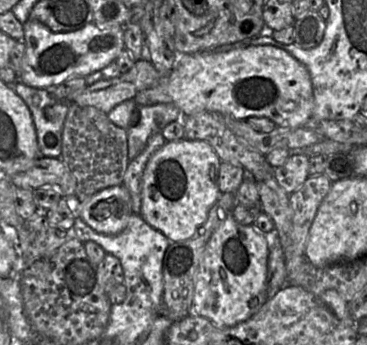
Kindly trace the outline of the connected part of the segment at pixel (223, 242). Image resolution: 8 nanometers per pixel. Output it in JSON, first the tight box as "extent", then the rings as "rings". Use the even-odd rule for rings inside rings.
{"extent":[192,212,269,327],"rings":[[[230,212],[215,229],[204,248],[199,262],[192,299],[192,313],[222,327],[231,327],[252,317],[267,301],[267,254],[269,236],[258,232],[252,225],[241,225]]]}

